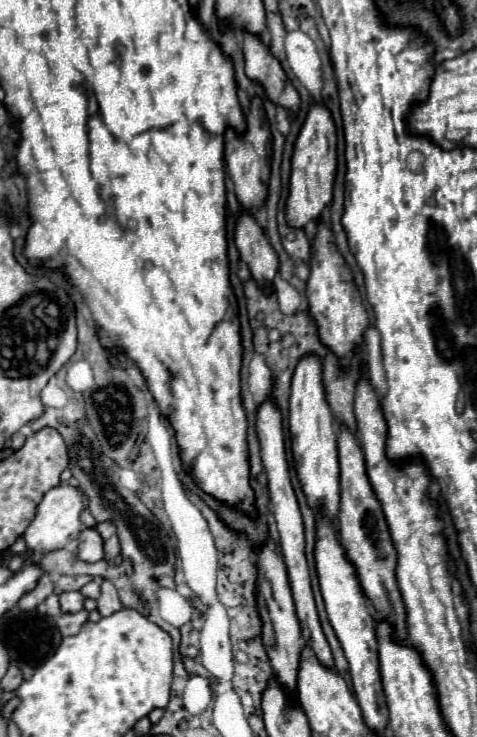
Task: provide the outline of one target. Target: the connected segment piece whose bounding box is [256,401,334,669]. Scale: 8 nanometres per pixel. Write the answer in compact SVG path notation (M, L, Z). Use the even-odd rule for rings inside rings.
M266 401L264 405L258 407L256 432L261 460L264 463L266 477L268 477L274 523L276 523L278 535L280 535L282 559L284 559L284 565L286 565L286 571L288 571L288 581L290 581L290 589L292 589L292 597L294 597L296 615L300 619L302 637L304 637L306 645L310 645L310 649L314 649L318 661L322 661L322 665L330 665L330 669L332 669L334 661L332 661L330 645L328 645L328 641L322 633L318 613L316 613L316 605L314 605L314 595L312 595L312 589L310 589L310 573L308 573L308 563L306 563L306 555L304 555L304 525L302 525L302 515L300 515L298 501L296 501L296 495L294 495L294 489L292 489L292 483L290 483L290 473L288 473L288 463L286 463L286 449L284 449L284 435L282 435L282 415L280 415L274 401Z

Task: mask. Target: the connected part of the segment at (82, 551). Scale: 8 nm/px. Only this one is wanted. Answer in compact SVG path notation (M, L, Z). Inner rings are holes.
M82 529L78 535L78 547L76 553L82 561L88 563L96 563L100 559L104 559L104 549L102 549L104 541L100 537L100 533L96 529Z

